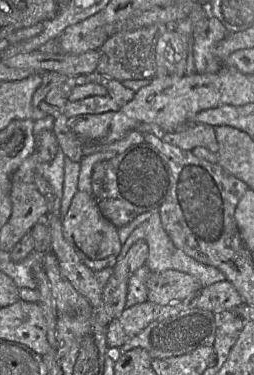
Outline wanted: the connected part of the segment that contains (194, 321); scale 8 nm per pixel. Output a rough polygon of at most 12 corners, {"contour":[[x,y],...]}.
{"contour":[[189,308],[155,321],[120,353],[187,354],[215,339],[214,313]]}

